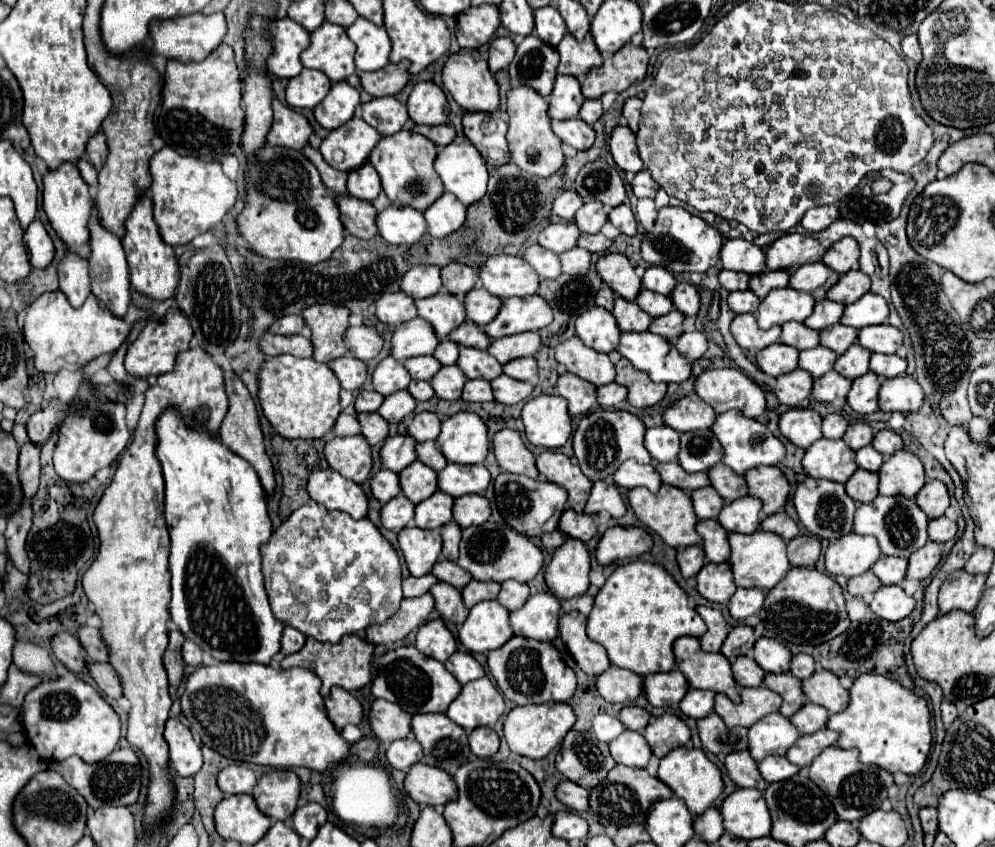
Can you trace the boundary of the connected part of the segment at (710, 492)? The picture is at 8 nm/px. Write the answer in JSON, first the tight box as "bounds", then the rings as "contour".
{"bounds":[691,487,725,519],"contour":[[[703,487],[703,489],[697,489],[695,493],[691,493],[691,501],[695,507],[697,519],[717,519],[719,509],[725,503],[719,497],[719,493],[715,493],[715,489],[711,489],[711,487]]]}

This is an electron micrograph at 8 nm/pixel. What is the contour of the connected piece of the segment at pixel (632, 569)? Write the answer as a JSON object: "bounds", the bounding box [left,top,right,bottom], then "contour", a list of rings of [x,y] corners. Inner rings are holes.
{"bounds":[587,561,705,677],"contour":[[[647,561],[619,565],[595,595],[595,605],[587,617],[587,635],[605,647],[609,661],[641,677],[675,667],[673,641],[683,635],[701,637],[705,623],[689,607],[685,591],[661,567]]]}

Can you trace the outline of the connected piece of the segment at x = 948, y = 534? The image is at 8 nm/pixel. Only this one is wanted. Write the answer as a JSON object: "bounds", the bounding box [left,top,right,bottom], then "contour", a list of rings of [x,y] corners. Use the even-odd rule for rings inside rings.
{"bounds":[927,517,957,543],"contour":[[[939,517],[939,519],[931,519],[929,527],[927,527],[929,539],[935,543],[947,543],[949,539],[955,537],[957,533],[957,523],[947,519],[947,517]]]}

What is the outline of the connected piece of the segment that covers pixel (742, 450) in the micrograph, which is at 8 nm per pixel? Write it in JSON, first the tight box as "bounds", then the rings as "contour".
{"bounds":[711,411,785,475],"contour":[[[727,411],[723,415],[717,415],[717,419],[711,425],[711,431],[723,445],[723,465],[731,467],[735,473],[743,475],[745,471],[759,467],[759,465],[779,465],[785,459],[785,447],[783,443],[759,421],[743,417],[739,411]]]}

